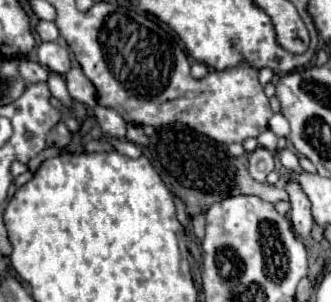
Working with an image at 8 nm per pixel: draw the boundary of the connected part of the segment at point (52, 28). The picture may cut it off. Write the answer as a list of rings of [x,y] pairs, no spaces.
[[[41,20],[39,26],[37,26],[37,34],[41,36],[41,40],[57,40],[59,38],[59,28],[53,22]]]

